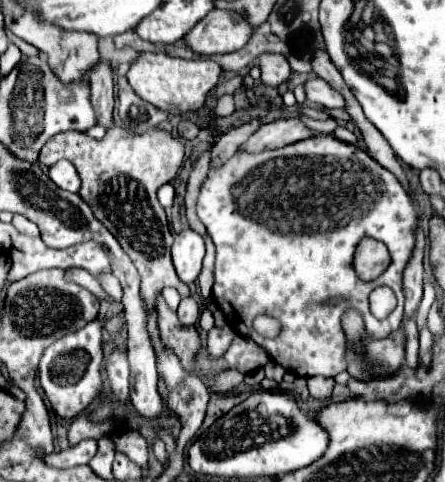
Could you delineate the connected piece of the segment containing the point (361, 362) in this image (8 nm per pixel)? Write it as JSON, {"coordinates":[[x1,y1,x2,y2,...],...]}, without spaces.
{"coordinates":[[352,310,344,314,342,324,348,336,348,372,352,374,352,378,372,380,378,376,390,376,402,366,404,362,404,330,402,328,398,328,394,334,390,334,384,340,368,340,368,336,364,336,364,322,360,320,360,314]]}

